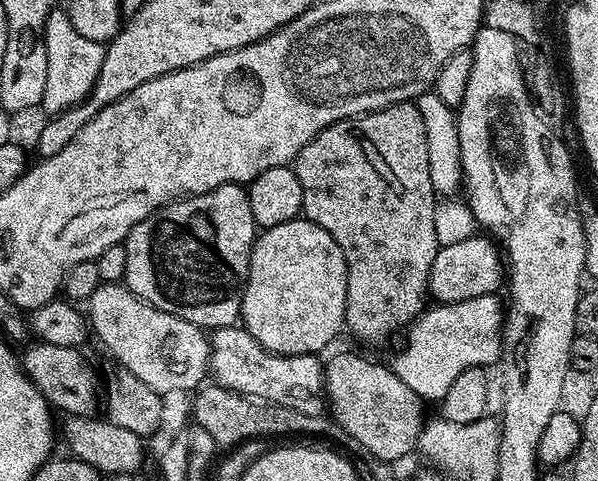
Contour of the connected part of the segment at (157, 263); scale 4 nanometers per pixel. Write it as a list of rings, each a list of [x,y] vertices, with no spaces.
[[[230,182],[221,188],[213,188],[204,194],[192,194],[190,198],[181,198],[162,206],[153,212],[141,224],[137,224],[128,232],[125,239],[127,255],[125,256],[125,285],[141,300],[161,308],[161,312],[169,312],[173,316],[181,316],[181,320],[189,320],[194,326],[206,328],[208,331],[218,330],[221,326],[233,326],[240,321],[243,312],[243,289],[247,286],[249,264],[251,263],[251,249],[255,246],[257,227],[253,220],[253,208],[249,208],[249,196],[242,185]]]

